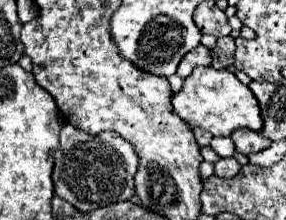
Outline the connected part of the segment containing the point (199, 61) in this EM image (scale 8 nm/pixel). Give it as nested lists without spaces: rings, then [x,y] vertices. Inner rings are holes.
[[[198,45],[198,47],[194,47],[190,53],[186,53],[186,57],[182,59],[182,65],[178,65],[178,75],[180,75],[182,79],[186,79],[186,77],[192,73],[194,67],[198,67],[198,65],[206,65],[206,67],[208,67],[210,63],[212,63],[210,49],[204,47],[204,45]]]

